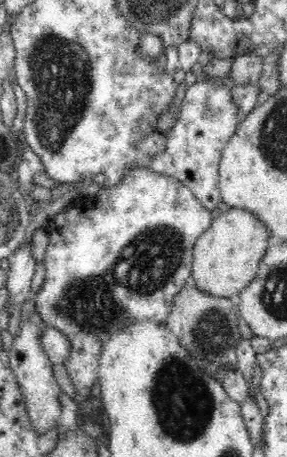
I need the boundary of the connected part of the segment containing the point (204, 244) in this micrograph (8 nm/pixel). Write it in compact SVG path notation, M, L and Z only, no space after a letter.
M231 208L213 218L207 232L194 246L193 282L199 290L211 296L234 299L257 276L261 261L271 241L270 230L248 209Z

